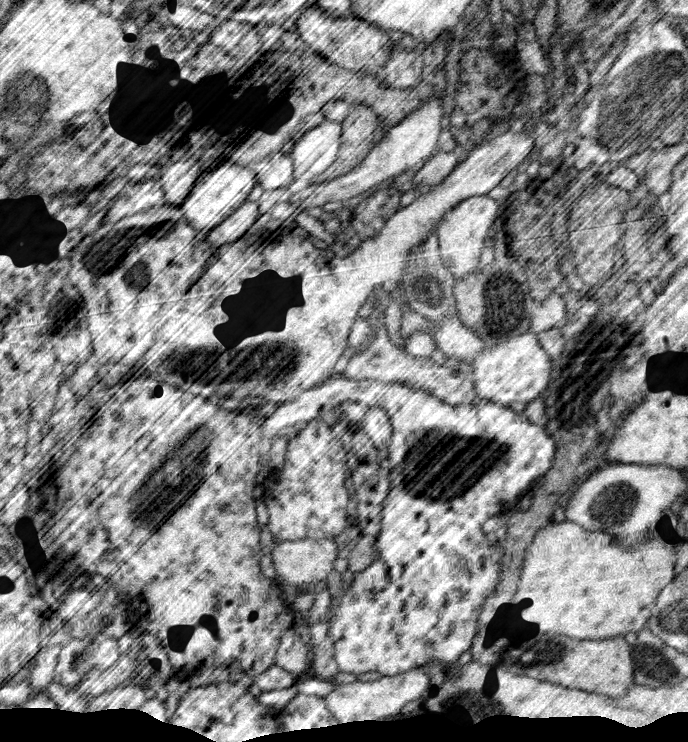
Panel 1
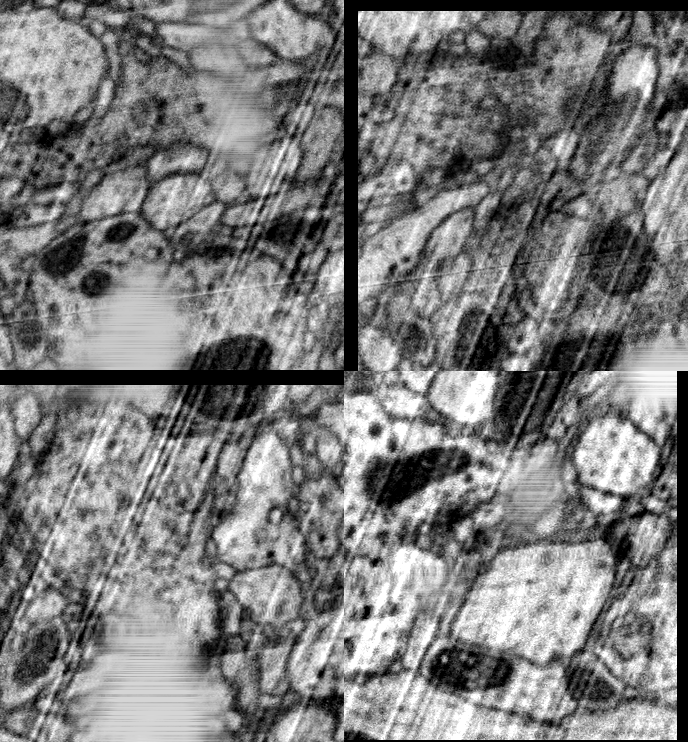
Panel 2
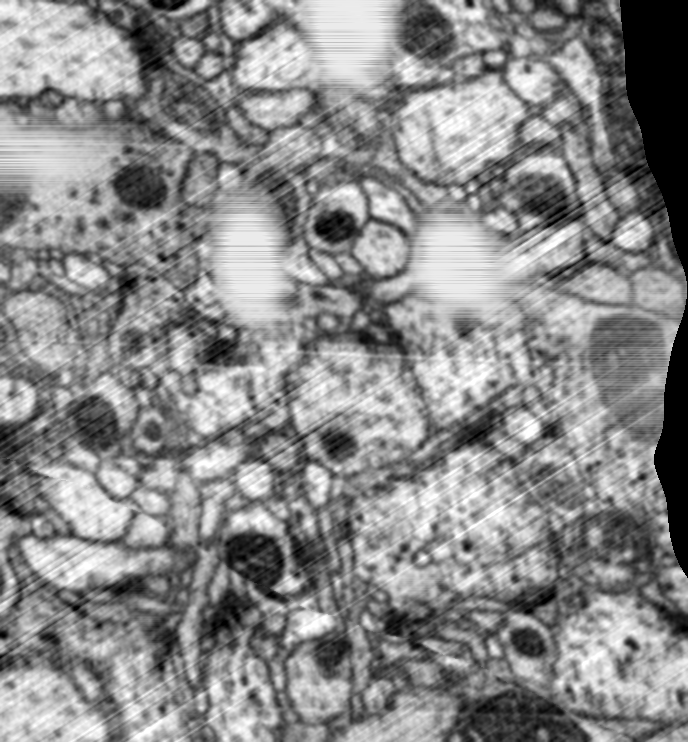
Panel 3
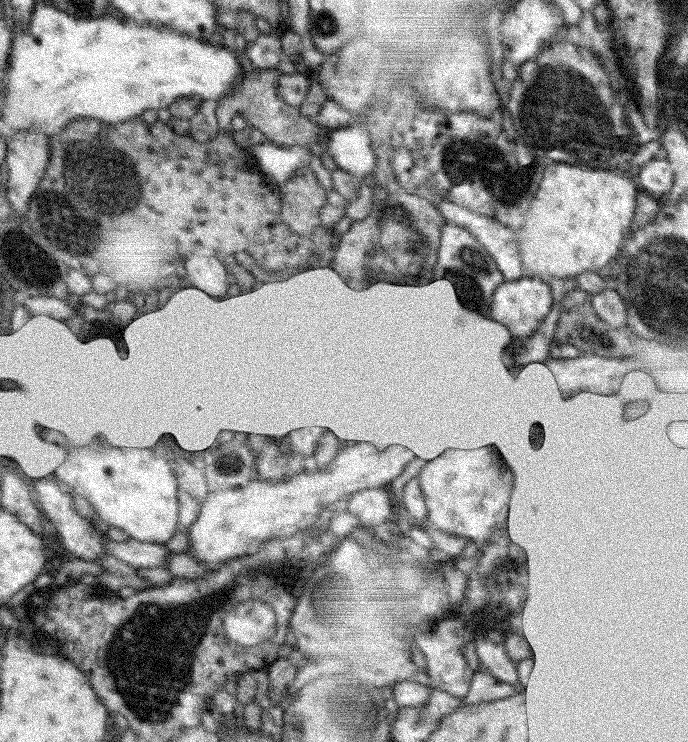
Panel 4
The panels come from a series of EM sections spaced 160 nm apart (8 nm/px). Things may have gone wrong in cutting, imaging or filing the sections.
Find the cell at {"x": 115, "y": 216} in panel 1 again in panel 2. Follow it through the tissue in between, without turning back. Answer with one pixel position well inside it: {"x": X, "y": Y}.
{"x": 122, "y": 192}

